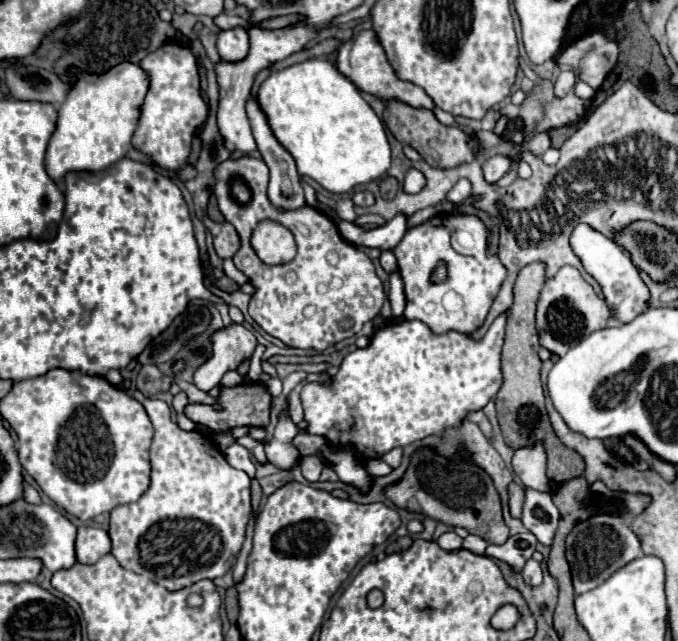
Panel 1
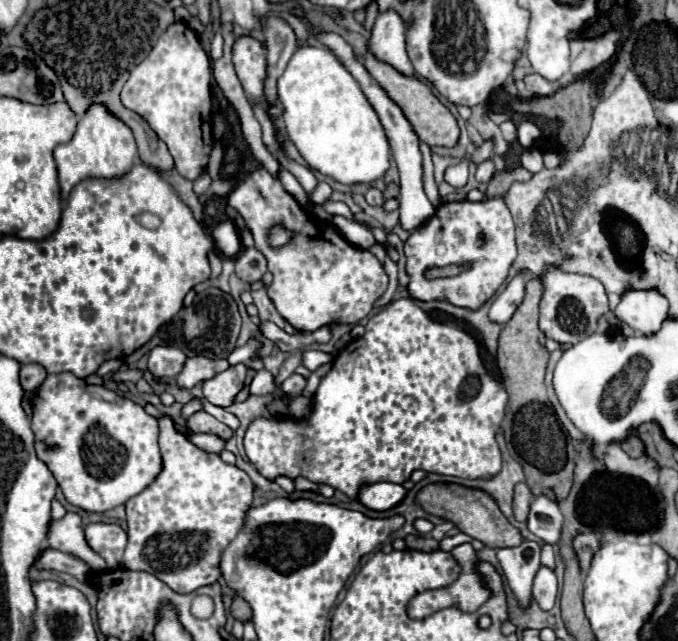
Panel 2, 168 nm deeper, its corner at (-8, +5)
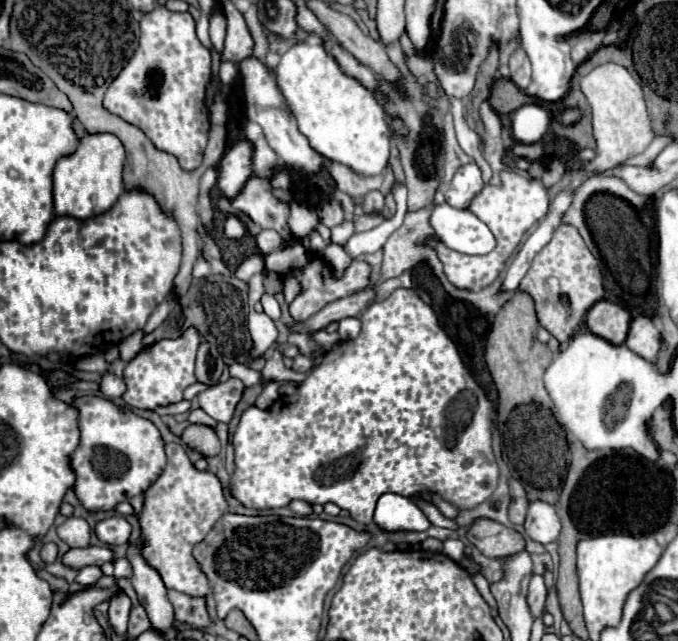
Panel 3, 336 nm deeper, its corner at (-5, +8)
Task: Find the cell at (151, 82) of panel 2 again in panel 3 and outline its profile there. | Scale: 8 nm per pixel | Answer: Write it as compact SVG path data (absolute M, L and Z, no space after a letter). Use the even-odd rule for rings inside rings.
M155 7L139 21L139 47L103 97L103 107L123 121L139 127L151 143L173 157L185 171L201 165L209 137L205 91L211 81L211 53L195 35L191 13L173 13Z

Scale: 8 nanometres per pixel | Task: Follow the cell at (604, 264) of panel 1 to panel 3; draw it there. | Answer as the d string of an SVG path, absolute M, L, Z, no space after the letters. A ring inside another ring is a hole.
M643 315L633 317L625 345L639 357L655 363L659 347L661 347L659 329L657 329L655 321L649 317L643 317Z

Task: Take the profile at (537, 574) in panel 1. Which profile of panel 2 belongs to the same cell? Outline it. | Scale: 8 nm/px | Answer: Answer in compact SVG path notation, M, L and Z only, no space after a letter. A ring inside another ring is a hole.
M540 566L540 570L534 576L534 584L532 584L532 596L538 602L538 606L548 612L554 608L556 602L556 594L558 594L558 582L556 582L556 574L552 568Z

